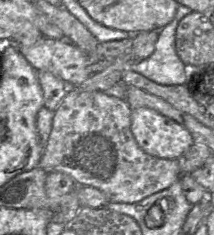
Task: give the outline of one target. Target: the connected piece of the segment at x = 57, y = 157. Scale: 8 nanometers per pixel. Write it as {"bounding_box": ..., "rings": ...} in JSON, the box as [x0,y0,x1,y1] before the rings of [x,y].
{"bounding_box":[39,88,183,203],"rings":[[[69,88],[54,111],[50,136],[39,161],[47,173],[61,172],[72,177],[77,186],[91,186],[102,191],[111,203],[136,203],[169,188],[183,175],[177,159],[161,159],[145,153],[131,131],[132,109],[125,99],[109,96],[102,91]]]}

